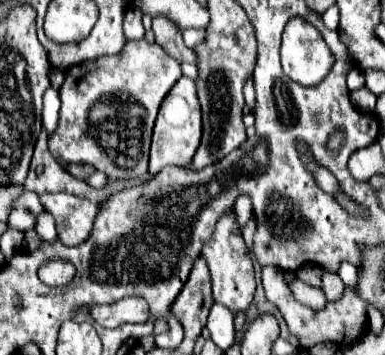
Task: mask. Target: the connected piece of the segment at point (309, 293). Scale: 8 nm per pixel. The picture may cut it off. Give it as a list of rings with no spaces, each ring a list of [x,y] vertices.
[[[291,271],[291,277],[293,279],[289,283],[289,289],[291,289],[291,293],[293,293],[293,297],[297,301],[301,301],[303,305],[309,305],[311,309],[321,309],[325,305],[325,295],[323,295],[321,289],[313,287],[313,285],[309,285],[305,281],[301,281],[299,275],[293,273],[293,271]]]

